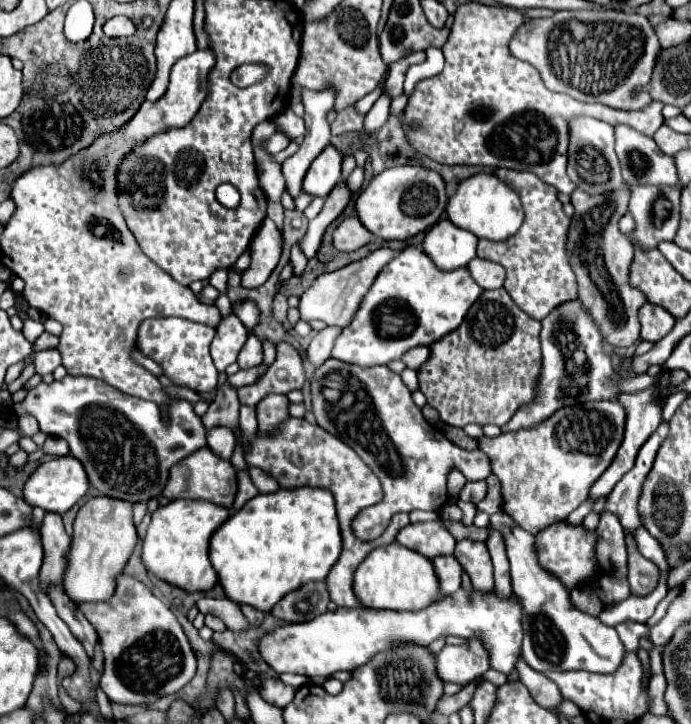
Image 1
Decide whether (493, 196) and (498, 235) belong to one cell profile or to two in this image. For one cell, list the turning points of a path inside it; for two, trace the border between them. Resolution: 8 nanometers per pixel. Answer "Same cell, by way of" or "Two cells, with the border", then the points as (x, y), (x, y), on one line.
Same cell, by way of (498, 227)

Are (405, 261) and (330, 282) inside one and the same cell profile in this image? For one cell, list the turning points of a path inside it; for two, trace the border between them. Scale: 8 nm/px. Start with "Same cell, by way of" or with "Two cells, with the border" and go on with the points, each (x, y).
Two cells, with the border (355, 317), (377, 275), (379, 275), (381, 269), (389, 261), (392, 261), (398, 255), (398, 249)

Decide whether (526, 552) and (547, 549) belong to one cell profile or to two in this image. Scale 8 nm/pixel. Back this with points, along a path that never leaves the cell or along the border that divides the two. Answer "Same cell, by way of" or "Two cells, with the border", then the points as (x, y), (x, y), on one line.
Two cells, with the border (536, 536), (537, 555), (539, 561), (541, 562), (541, 565), (545, 566), (545, 569), (548, 569), (551, 573), (554, 573), (570, 590)

